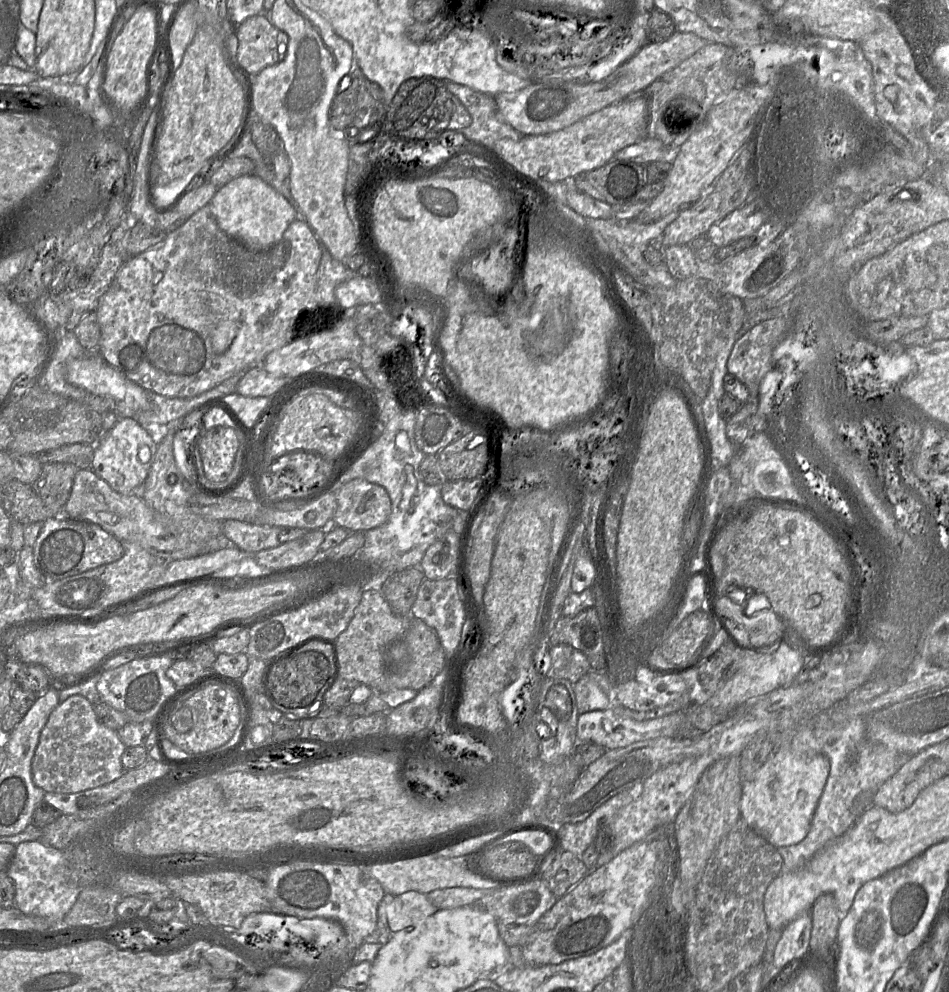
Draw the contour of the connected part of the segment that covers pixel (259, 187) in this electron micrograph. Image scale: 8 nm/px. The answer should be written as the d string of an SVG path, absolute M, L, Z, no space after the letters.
M254 174L240 176L219 188L210 202L210 208L221 230L234 239L244 241L253 251L270 249L276 245L288 226L297 219L295 207Z

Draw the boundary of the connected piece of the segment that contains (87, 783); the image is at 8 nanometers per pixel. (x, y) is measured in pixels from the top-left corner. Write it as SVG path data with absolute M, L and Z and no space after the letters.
M73 695L51 712L36 747L31 773L34 784L45 792L77 793L109 784L125 769L121 758L126 746L117 731L101 724L94 706L83 696Z

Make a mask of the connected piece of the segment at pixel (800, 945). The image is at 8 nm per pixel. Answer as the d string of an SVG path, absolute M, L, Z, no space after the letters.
M804 912L790 922L783 929L782 936L775 947L773 965L780 969L809 950L811 930L810 912Z

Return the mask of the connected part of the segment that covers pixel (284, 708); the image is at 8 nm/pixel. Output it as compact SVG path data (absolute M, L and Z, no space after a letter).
M312 641L272 668L266 695L272 706L289 719L315 718L322 710L325 692L336 679L335 671L334 649L329 644Z

